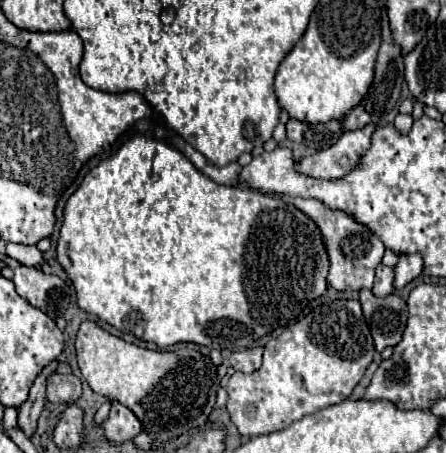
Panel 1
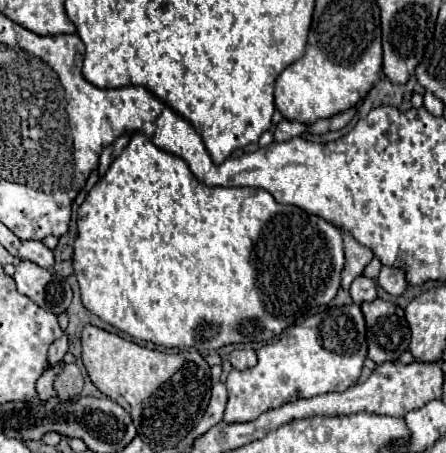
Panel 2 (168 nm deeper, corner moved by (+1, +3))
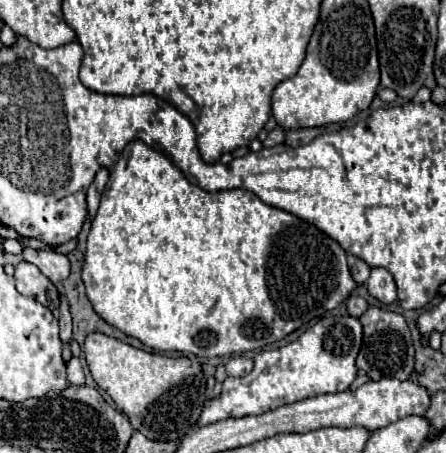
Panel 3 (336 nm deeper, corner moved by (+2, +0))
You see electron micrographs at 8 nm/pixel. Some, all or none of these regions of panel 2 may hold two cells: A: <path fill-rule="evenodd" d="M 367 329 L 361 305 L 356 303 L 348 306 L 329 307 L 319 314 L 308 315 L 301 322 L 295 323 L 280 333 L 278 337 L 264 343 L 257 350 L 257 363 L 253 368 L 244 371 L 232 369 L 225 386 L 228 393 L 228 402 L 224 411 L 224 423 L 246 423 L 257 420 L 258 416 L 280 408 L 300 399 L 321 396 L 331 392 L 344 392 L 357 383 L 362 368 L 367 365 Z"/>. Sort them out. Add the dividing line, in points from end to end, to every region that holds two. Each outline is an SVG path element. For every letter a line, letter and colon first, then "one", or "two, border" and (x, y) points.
A: one

